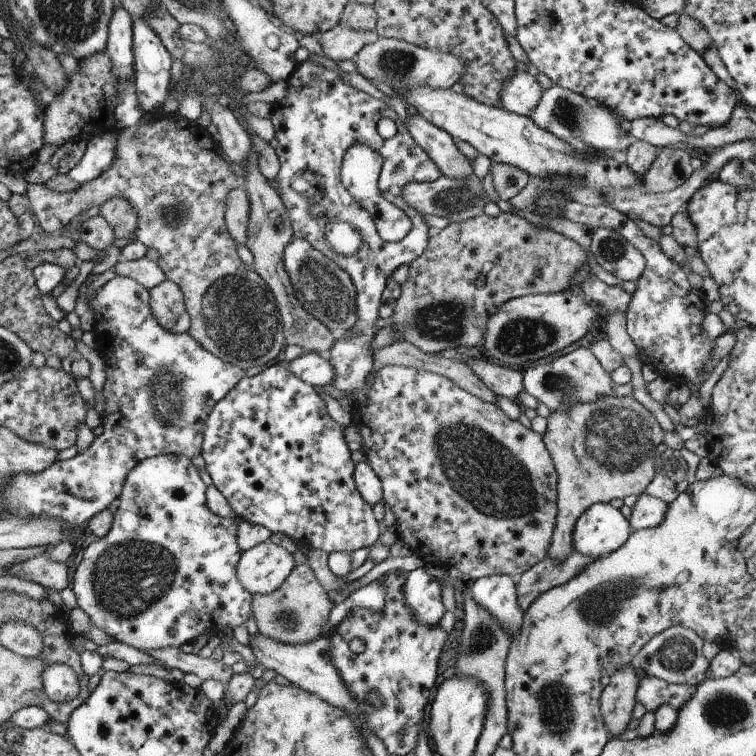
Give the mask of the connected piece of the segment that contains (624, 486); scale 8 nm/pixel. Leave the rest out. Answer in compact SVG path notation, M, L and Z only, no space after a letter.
M605 397L594 403L579 403L574 407L561 407L547 419L544 445L557 473L557 522L548 557L564 561L573 551L573 531L576 520L597 503L609 503L627 496L639 497L647 490L660 469L660 450L664 431L656 418L642 404L631 397Z

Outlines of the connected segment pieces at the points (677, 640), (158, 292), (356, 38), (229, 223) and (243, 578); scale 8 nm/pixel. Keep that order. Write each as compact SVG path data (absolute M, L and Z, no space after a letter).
M679 625L672 626L656 634L647 644L644 644L630 664L665 682L698 687L706 679L705 672L709 668L709 662L702 653L703 643L694 630Z
M165 280L149 290L149 308L162 329L172 333L189 330L191 319L182 292L174 282Z
M338 24L330 31L318 35L324 54L328 59L354 60L356 54L368 44L366 31L353 30Z
M243 186L233 189L227 195L225 224L228 233L237 244L245 244L249 220L249 199Z
M269 539L241 554L237 578L253 596L271 594L282 586L295 566L293 554Z

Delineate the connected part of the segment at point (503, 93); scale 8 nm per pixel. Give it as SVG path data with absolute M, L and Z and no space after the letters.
M516 70L499 91L499 104L506 111L529 117L542 97L538 80L527 71Z

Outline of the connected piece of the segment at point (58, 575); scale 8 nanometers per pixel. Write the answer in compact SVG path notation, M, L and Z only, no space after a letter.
M48 552L6 569L6 571L9 570L20 574L20 578L59 592L70 584L66 564L50 561Z

